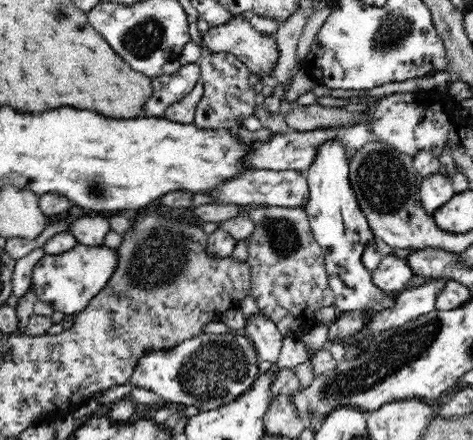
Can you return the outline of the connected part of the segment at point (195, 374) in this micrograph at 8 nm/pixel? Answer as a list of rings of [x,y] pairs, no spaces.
[[[243,332],[202,333],[170,349],[146,351],[134,369],[130,384],[160,396],[172,408],[194,405],[200,411],[218,409],[250,392],[258,380],[258,352]]]

